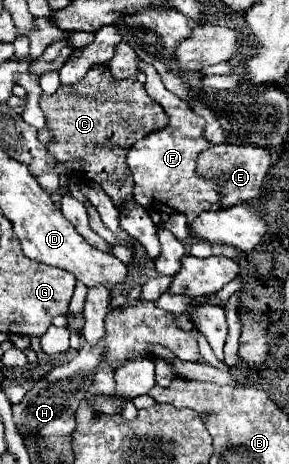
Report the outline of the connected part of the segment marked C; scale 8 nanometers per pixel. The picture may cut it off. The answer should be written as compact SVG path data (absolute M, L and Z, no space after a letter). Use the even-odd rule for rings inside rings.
M93 65L79 85L61 85L53 95L41 95L39 107L55 135L49 153L61 163L83 159L83 177L99 183L115 205L133 197L133 177L127 165L131 143L155 129L163 129L169 121L163 107L145 93L141 83L133 77L115 81L107 65Z

